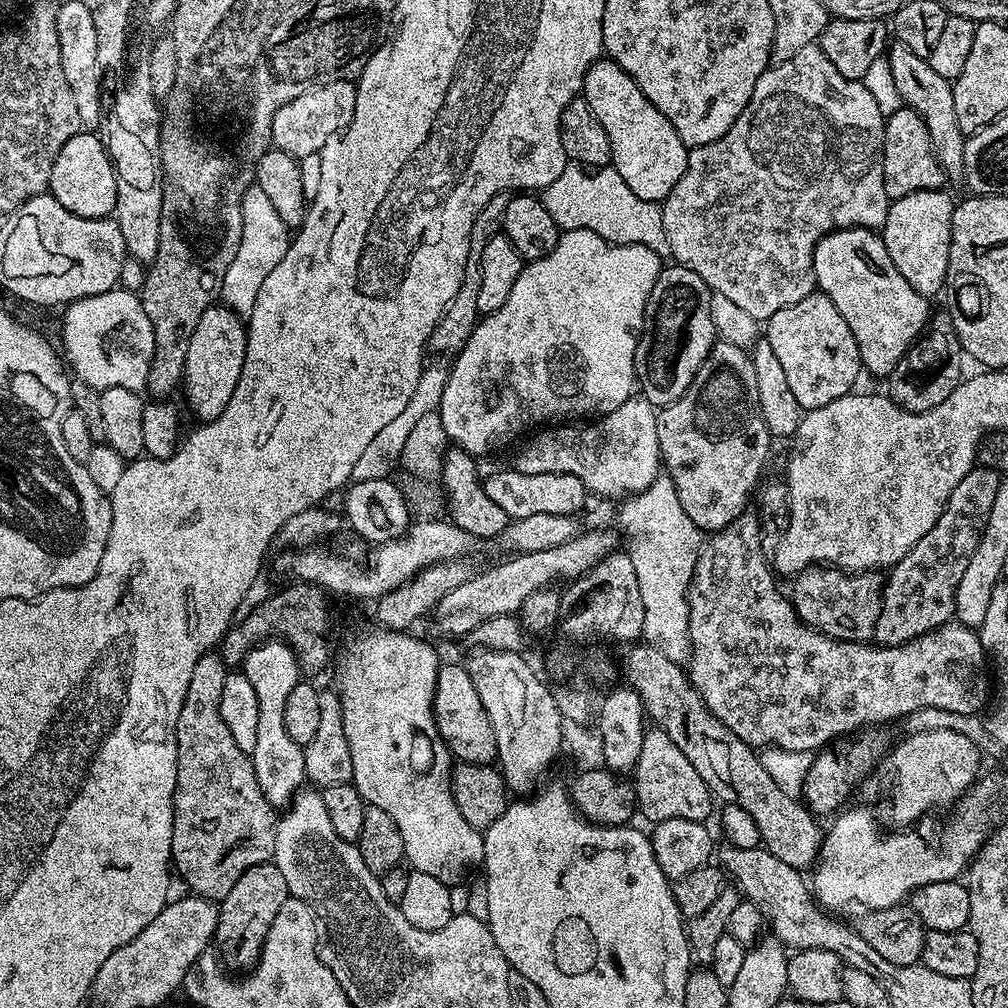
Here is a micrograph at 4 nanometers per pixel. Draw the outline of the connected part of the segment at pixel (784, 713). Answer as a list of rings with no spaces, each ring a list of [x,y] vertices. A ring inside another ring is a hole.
[[[748,510],[733,524],[715,533],[701,547],[700,557],[694,566],[694,574],[688,587],[688,646],[690,649],[686,661],[688,681],[698,690],[698,694],[704,699],[706,706],[714,714],[714,718],[718,718],[722,722],[722,726],[726,726],[734,734],[738,734],[738,738],[742,738],[742,742],[752,745],[757,750],[771,746],[791,752],[815,753],[849,734],[859,733],[869,726],[880,726],[876,724],[886,720],[897,719],[896,721],[899,721],[901,718],[909,716],[914,710],[921,710],[922,707],[926,706],[934,706],[939,710],[968,715],[977,715],[985,711],[984,703],[987,702],[988,696],[990,700],[990,688],[988,692],[990,657],[984,651],[977,629],[967,628],[959,622],[949,622],[942,625],[941,628],[937,628],[935,632],[927,632],[925,636],[919,636],[917,640],[911,640],[908,644],[890,644],[887,646],[877,646],[872,642],[835,640],[833,636],[822,634],[818,629],[811,628],[810,625],[800,621],[798,614],[792,608],[791,599],[785,593],[783,596],[776,589],[775,579],[777,580],[777,577],[770,567],[769,557],[760,541],[760,516],[755,511]]]

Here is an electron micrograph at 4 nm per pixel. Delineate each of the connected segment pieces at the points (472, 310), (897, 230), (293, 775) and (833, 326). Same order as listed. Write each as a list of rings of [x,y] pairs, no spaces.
[[[507,192],[494,194],[494,198],[490,198],[490,202],[486,202],[486,206],[482,206],[482,211],[478,213],[478,218],[474,218],[474,227],[471,228],[470,238],[468,239],[470,242],[470,254],[466,258],[466,274],[462,278],[462,286],[458,290],[454,302],[450,302],[450,306],[442,314],[442,318],[434,326],[434,330],[430,334],[427,346],[429,353],[437,352],[440,355],[437,357],[440,358],[455,357],[456,353],[462,350],[462,346],[466,346],[470,334],[476,329],[478,317],[481,315],[478,310],[478,286],[482,286],[482,270],[480,269],[482,250],[486,250],[486,242],[490,242],[490,238],[501,235],[504,227],[506,206],[510,206],[511,201],[512,196]]]
[[[939,188],[918,190],[888,205],[882,229],[886,254],[890,254],[890,262],[898,266],[898,274],[902,274],[918,294],[929,298],[939,297],[944,290],[946,266],[950,262],[953,207],[951,194]]]
[[[279,639],[265,640],[258,647],[250,649],[242,665],[254,694],[258,694],[258,735],[254,750],[250,753],[254,774],[258,777],[258,786],[266,794],[266,802],[277,810],[284,810],[291,805],[296,793],[305,783],[304,750],[301,744],[290,738],[286,730],[286,700],[296,684],[301,683],[302,673],[295,653],[287,643],[279,644]]]
[[[817,290],[802,302],[794,302],[794,306],[786,306],[775,312],[766,322],[766,338],[770,342],[774,354],[779,358],[782,371],[790,385],[794,398],[798,398],[798,406],[802,410],[830,406],[834,398],[842,398],[853,391],[856,379],[862,376],[862,365],[858,354],[858,342],[854,342],[854,334],[850,334],[850,326],[846,326],[846,318],[838,314],[838,306],[830,302],[830,298]]]

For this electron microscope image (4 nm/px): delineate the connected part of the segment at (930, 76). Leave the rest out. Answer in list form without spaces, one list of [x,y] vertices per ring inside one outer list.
[[[899,42],[893,43],[887,49],[886,59],[890,66],[890,75],[894,78],[894,86],[898,86],[901,105],[914,110],[922,118],[922,122],[926,122],[926,130],[930,130],[930,142],[934,146],[934,154],[942,166],[945,177],[963,177],[966,137],[962,134],[962,130],[958,130],[951,83],[931,68],[927,58],[914,54],[914,50],[906,50],[906,46],[902,46]]]

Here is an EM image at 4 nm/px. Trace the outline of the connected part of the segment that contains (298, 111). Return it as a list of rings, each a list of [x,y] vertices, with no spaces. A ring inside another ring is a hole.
[[[352,80],[326,82],[298,94],[298,98],[286,102],[274,114],[272,148],[297,158],[315,157],[332,136],[339,136],[348,127],[355,105],[356,84]]]

